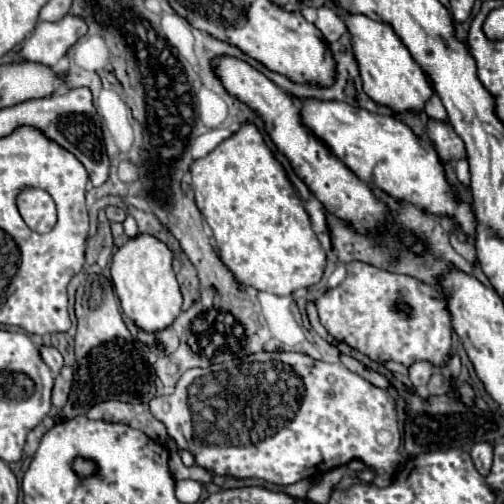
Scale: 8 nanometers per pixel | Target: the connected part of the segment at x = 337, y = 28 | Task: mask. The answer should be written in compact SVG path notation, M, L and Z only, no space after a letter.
M324 6L324 8L318 8L318 20L316 20L316 28L322 32L324 40L330 44L330 42L336 42L344 32L346 32L346 26L342 22L342 18L338 18L338 14L334 14L332 8Z

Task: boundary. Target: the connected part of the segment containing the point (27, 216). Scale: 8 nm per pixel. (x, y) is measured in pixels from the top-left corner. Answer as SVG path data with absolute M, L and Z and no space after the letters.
M22 188L16 198L16 206L22 220L34 232L52 230L56 222L56 206L50 194L40 188Z

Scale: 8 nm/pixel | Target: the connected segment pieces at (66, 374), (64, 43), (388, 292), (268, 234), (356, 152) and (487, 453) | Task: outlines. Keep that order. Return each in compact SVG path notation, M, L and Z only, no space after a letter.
M64 366L60 370L60 374L56 376L56 382L54 382L54 390L52 390L52 404L60 410L66 400L68 400L68 394L70 394L70 388L72 388L72 370L68 366Z
M66 14L62 22L38 22L32 36L24 40L18 52L20 60L38 62L52 68L66 50L86 34L86 24L80 18Z
M350 262L346 268L346 280L314 302L330 336L376 362L394 360L404 366L412 366L418 360L434 366L446 362L452 350L452 332L446 296L438 288L362 262Z
M242 124L232 138L224 140L208 156L196 160L190 172L196 206L212 230L218 258L242 288L252 286L276 296L290 296L300 288L310 288L320 282L326 268L326 254L312 230L304 204L254 124Z
M298 98L300 118L306 128L320 138L332 154L342 160L362 182L368 184L368 178L384 190L388 196L410 202L424 208L436 216L452 216L460 230L464 230L470 240L474 238L474 214L472 208L464 202L456 202L452 186L448 184L442 164L434 154L430 140L416 136L406 124L394 116L382 116L368 112L366 108L356 108L338 100L316 100L316 98Z
M482 442L482 444L474 444L472 450L470 450L470 456L474 460L474 466L476 470L486 476L490 472L490 466L492 466L492 444L488 442Z

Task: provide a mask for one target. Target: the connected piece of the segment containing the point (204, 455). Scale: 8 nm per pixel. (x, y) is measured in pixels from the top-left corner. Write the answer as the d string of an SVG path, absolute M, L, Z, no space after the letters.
M256 352L234 360L234 364L220 362L208 368L190 368L180 376L170 396L150 402L150 412L164 422L178 450L182 444L192 452L198 466L218 476L258 478L268 484L288 486L304 478L322 476L350 460L362 460L366 466L388 474L396 474L404 466L404 458L398 452L396 408L386 390L372 386L342 364L328 364L300 352Z

